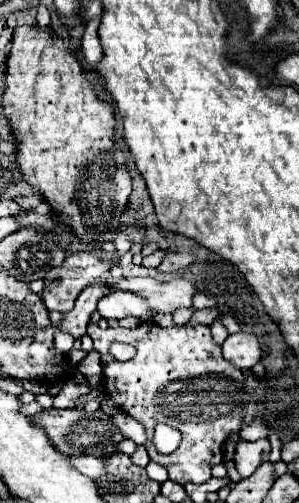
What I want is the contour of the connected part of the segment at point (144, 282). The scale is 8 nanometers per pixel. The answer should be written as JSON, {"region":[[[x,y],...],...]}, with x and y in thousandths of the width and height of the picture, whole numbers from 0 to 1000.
{"region":[[[365,553],[351,557],[365,565],[365,577],[418,577],[445,581],[458,588],[485,588],[498,612],[518,624],[538,620],[579,620],[592,612],[632,612],[645,584],[659,573],[605,553],[565,557],[565,561],[525,561],[512,553]]]}

